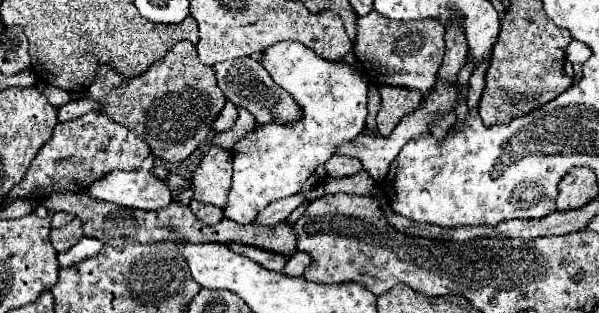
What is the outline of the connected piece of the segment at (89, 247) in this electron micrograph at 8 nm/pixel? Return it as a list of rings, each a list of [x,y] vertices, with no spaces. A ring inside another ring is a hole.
[[[82,237],[72,249],[58,253],[58,263],[62,263],[62,267],[72,267],[72,265],[80,263],[82,259],[90,259],[90,257],[98,255],[100,249],[102,249],[102,243],[98,239]]]

